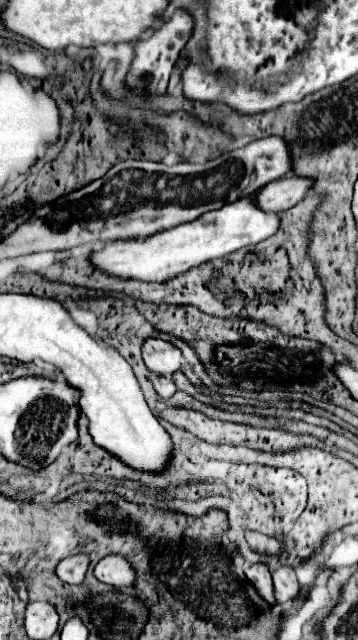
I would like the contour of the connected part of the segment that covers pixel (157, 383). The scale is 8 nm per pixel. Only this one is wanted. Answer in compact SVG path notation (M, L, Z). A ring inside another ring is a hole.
M156 378L156 380L154 380L154 390L156 390L156 394L158 394L162 400L168 400L168 398L174 396L176 386L174 386L172 378Z

